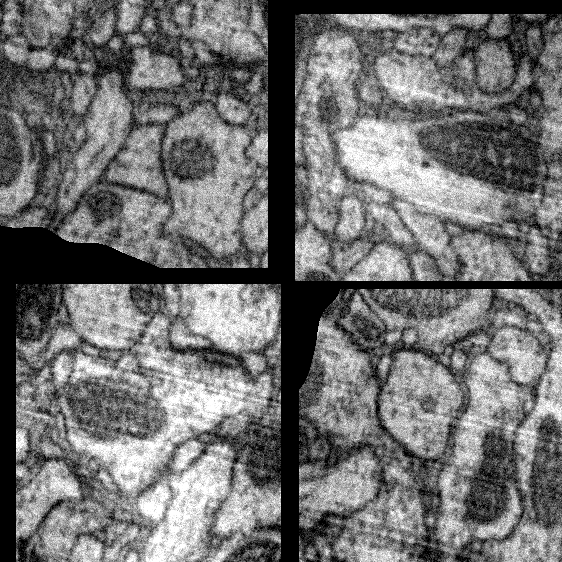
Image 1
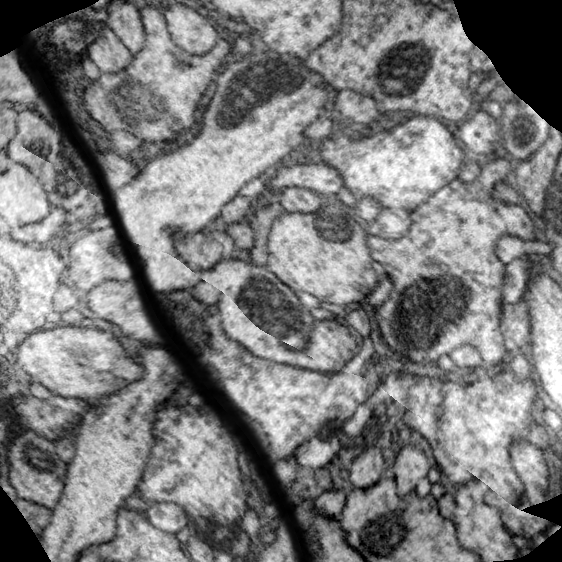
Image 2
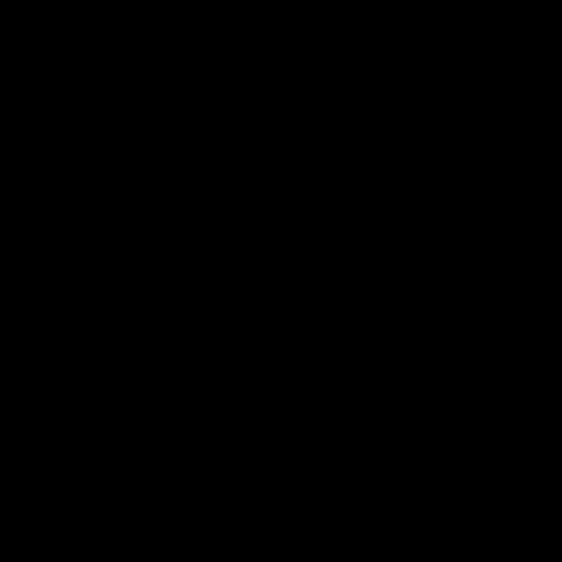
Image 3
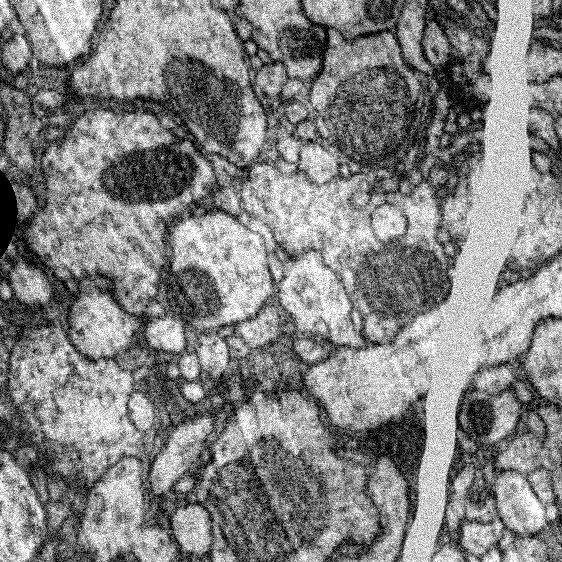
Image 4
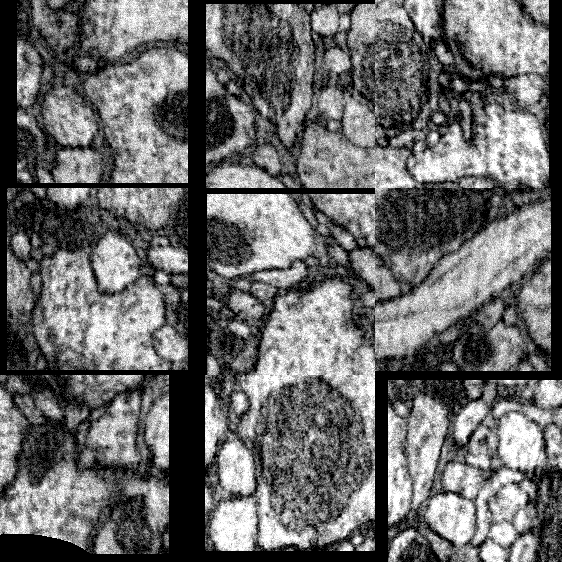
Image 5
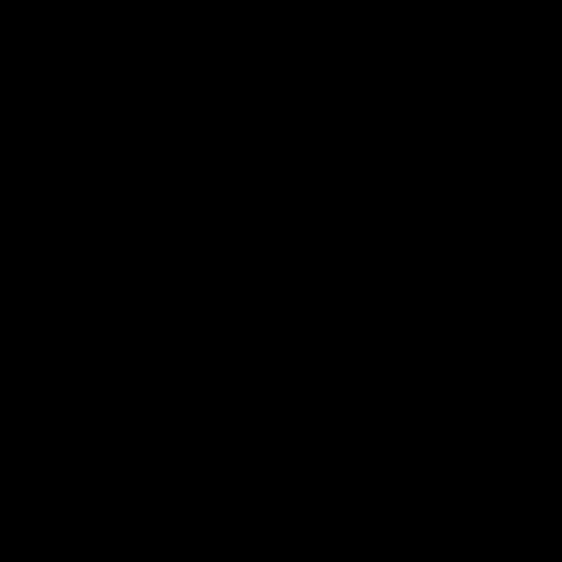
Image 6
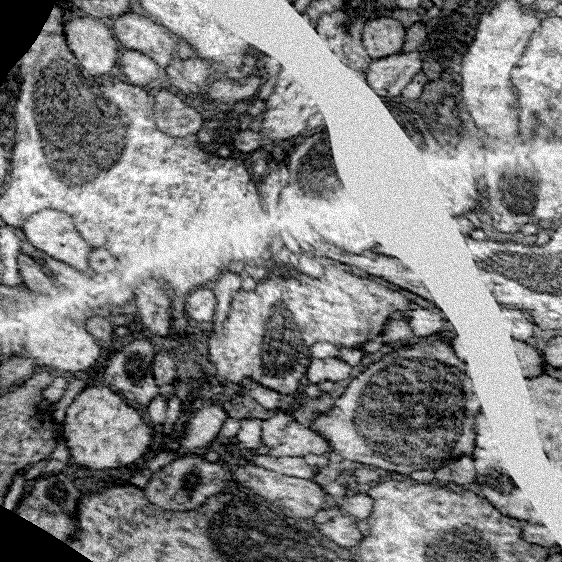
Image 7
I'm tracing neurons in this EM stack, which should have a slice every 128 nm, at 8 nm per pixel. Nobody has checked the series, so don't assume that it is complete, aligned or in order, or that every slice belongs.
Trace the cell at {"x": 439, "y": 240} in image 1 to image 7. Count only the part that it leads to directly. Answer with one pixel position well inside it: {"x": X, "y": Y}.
{"x": 387, "y": 78}

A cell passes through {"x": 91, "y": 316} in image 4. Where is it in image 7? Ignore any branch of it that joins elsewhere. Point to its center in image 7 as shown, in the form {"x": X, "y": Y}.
{"x": 383, "y": 37}

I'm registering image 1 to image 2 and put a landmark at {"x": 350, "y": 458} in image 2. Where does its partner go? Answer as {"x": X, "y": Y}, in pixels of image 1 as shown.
{"x": 227, "y": 92}

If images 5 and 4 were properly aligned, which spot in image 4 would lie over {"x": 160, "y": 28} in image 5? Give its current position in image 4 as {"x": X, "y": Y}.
{"x": 107, "y": 93}

